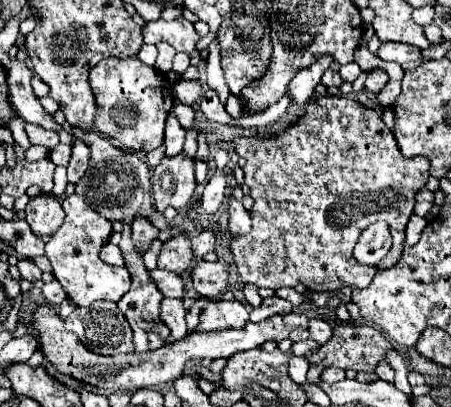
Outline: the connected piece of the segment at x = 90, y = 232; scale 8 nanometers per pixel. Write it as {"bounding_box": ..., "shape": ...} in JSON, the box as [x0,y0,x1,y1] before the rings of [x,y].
{"bounding_box":[46,193,130,307],"shape":[[[76,193],[64,197],[62,209],[66,213],[64,223],[60,229],[50,237],[46,243],[46,257],[52,263],[52,273],[60,281],[64,293],[70,301],[80,307],[88,307],[92,301],[106,299],[106,301],[120,301],[124,293],[130,289],[130,273],[126,267],[114,267],[100,261],[98,253],[102,245],[108,241],[112,233],[112,223],[90,209],[82,197]]]}

